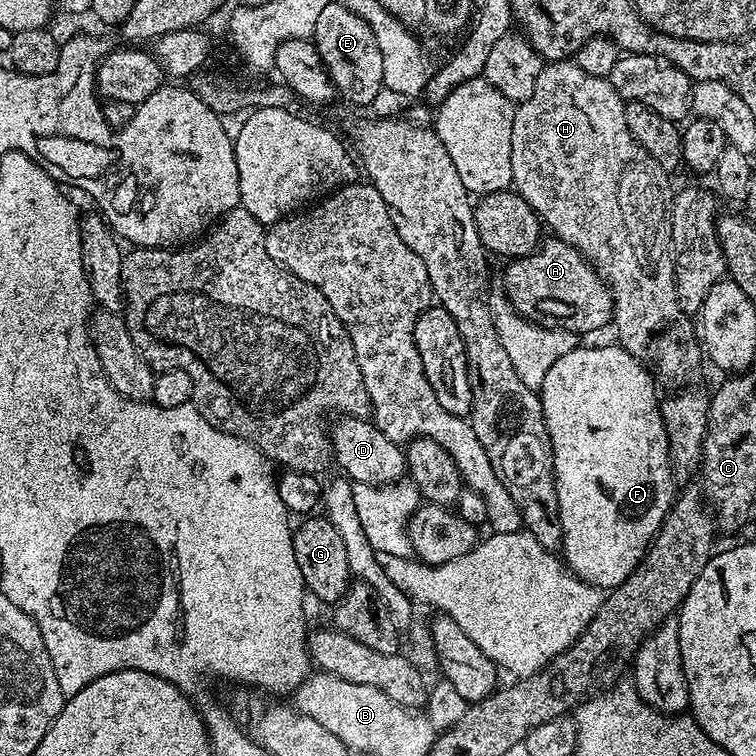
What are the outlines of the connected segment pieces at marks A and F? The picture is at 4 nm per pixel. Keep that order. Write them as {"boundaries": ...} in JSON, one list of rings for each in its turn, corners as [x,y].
{"boundaries":[[[[545,239],[530,254],[509,259],[502,295],[531,324],[583,334],[612,324],[612,291],[584,255],[565,240]]],[[[611,343],[600,344],[597,348],[578,346],[570,350],[570,354],[562,354],[562,358],[552,361],[550,370],[546,370],[546,378],[538,386],[544,421],[552,443],[552,475],[556,478],[556,497],[562,532],[559,551],[562,553],[562,560],[567,571],[577,576],[579,580],[593,584],[597,590],[611,590],[622,582],[626,582],[626,578],[630,578],[630,574],[639,566],[640,560],[647,552],[648,545],[656,537],[656,531],[664,521],[668,509],[672,507],[672,501],[678,492],[678,488],[675,488],[677,485],[674,483],[672,467],[668,461],[668,439],[666,438],[666,426],[662,422],[660,413],[660,400],[658,395],[656,396],[655,386],[652,385],[653,373],[637,357],[625,352],[619,343]]]]}

